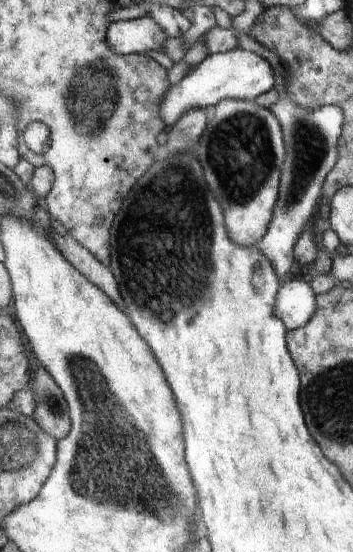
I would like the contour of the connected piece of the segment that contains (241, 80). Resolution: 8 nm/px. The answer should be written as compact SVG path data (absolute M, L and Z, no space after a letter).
M238 47L222 54L207 56L194 70L186 74L179 84L171 85L169 92L166 92L160 104L160 118L164 122L164 130L156 136L158 144L166 144L167 128L172 128L184 112L202 109L209 111L223 100L254 101L258 96L272 90L276 84L276 76L271 65L265 58Z

